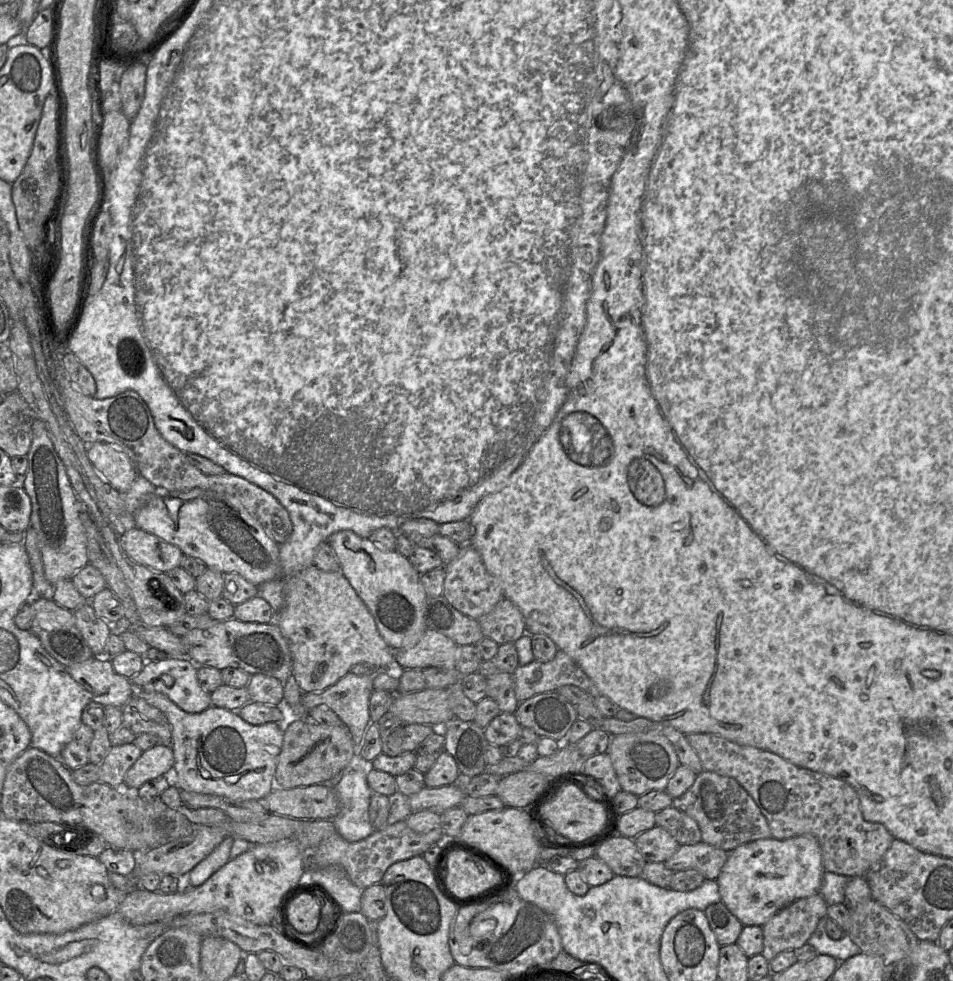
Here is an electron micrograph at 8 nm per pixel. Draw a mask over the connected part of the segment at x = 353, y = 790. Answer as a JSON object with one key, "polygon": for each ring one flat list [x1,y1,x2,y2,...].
{"polygon":[[347,769,329,781,317,783,334,787,340,811,333,822,337,833,349,842,360,841,374,832,368,812,373,791,366,777,364,771]]}

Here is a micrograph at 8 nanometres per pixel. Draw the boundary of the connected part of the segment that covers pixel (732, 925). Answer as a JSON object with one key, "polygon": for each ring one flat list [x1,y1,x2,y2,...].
{"polygon":[[722,901,709,905,704,913,721,946,734,944,737,941,744,925]]}

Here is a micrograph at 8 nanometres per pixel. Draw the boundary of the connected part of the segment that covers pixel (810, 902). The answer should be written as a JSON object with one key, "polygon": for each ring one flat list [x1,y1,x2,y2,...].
{"polygon":[[820,893,800,898,777,912,763,929,761,954,770,962,780,952,807,943,819,921,827,917,828,905]]}

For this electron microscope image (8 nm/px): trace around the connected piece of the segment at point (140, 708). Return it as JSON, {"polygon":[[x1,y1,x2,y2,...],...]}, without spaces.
{"polygon":[[135,689,133,696,121,709,123,715,122,726,129,728,136,736,151,734,159,740,158,744,172,748,172,727,167,717,159,709,150,705]]}

